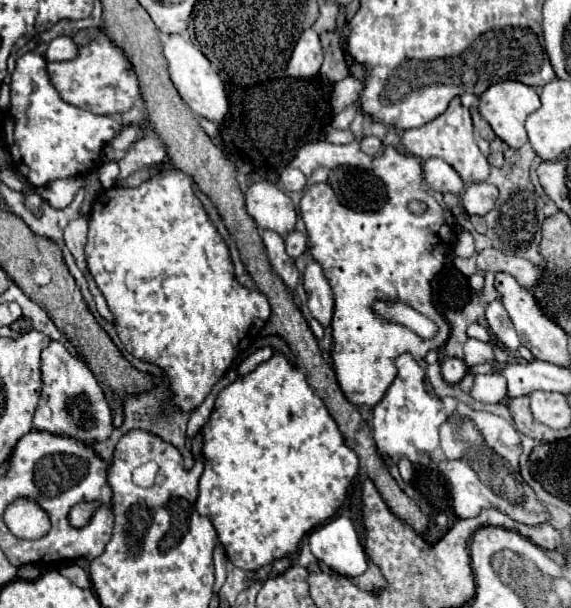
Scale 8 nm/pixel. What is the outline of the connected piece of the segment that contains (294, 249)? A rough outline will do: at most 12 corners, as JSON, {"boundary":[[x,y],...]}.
{"boundary":[[300,231],[286,235],[286,253],[296,259],[306,251],[306,235]]}

